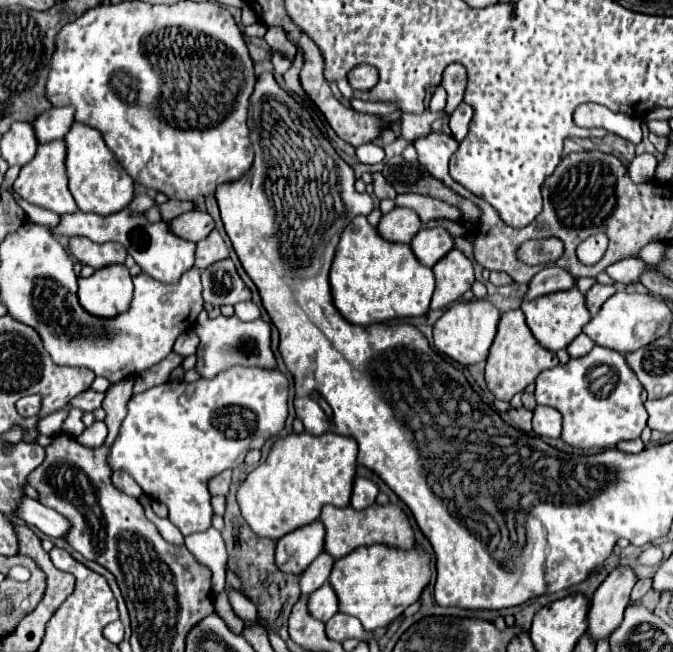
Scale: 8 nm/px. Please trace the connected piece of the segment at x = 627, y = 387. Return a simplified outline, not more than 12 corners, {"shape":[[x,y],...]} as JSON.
{"shape":[[593,347],[537,377],[539,405],[581,449],[647,425],[625,357]]}

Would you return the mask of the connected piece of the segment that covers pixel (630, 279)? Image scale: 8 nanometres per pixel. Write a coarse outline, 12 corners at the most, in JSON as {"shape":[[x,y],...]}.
{"shape":[[623,259],[605,269],[613,281],[635,283],[645,263],[641,259]]}

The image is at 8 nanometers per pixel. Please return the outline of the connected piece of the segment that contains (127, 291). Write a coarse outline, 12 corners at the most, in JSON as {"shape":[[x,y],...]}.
{"shape":[[125,265],[79,279],[79,305],[117,317],[133,299]]}

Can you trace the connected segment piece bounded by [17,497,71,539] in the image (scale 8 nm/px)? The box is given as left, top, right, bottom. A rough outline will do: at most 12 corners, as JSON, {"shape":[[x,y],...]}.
{"shape":[[29,497],[17,513],[27,525],[63,539],[69,521]]}

